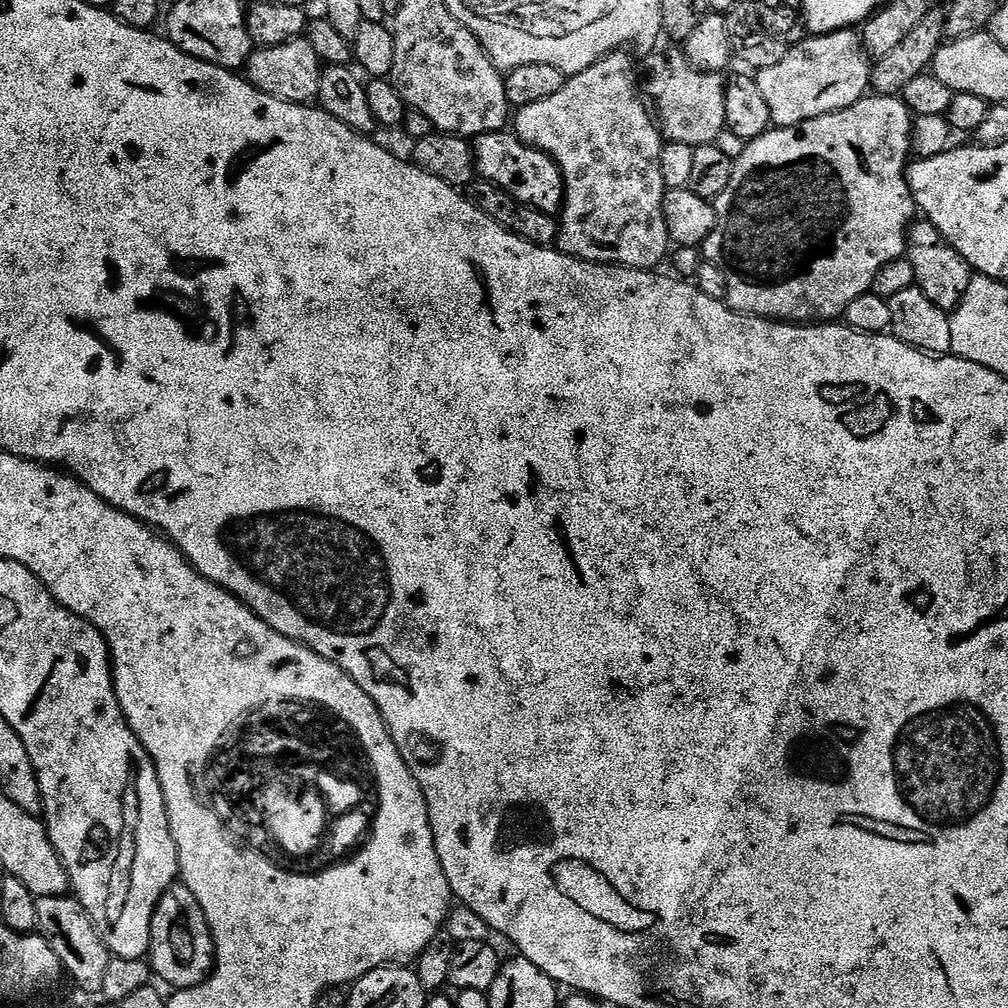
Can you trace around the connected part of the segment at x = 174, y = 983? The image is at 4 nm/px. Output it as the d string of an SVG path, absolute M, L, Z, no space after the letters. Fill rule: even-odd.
M182 882L168 888L154 910L146 959L155 979L165 980L172 990L198 986L212 972L212 966L216 962L216 947L210 926L206 922L206 914L202 914L202 906L198 906L198 898L194 898L194 894L190 894L190 890Z

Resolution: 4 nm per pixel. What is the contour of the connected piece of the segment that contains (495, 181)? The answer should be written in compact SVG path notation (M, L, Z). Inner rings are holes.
M511 131L491 132L475 137L476 174L479 179L510 194L519 204L528 204L551 216L559 213L564 202L564 176L547 152L531 148Z

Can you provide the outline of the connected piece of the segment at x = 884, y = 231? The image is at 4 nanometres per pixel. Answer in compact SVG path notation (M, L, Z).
M865 94L861 100L854 102L854 106L830 114L822 114L818 118L810 118L789 128L773 127L756 140L745 143L743 154L734 162L734 174L730 178L730 186L726 186L726 190L722 190L722 194L714 201L716 206L714 230L705 238L702 245L703 259L718 266L718 270L726 274L728 307L736 312L743 312L745 316L759 316L766 320L808 326L813 322L839 321L844 315L846 306L850 306L854 298L872 291L874 274L878 274L878 270L882 270L886 262L894 262L905 255L908 247L908 230L912 227L918 212L916 200L908 185L906 171L912 152L913 119L912 113L908 111L900 96Z

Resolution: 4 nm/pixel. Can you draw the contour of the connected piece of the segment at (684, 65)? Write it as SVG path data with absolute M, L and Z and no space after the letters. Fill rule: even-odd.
M668 46L665 52L653 50L643 57L644 65L639 65L638 72L642 77L642 88L654 109L658 127L668 142L682 142L697 148L703 144L714 144L718 134L726 130L726 80L719 72L703 72L688 61L687 51L678 49L676 46Z

